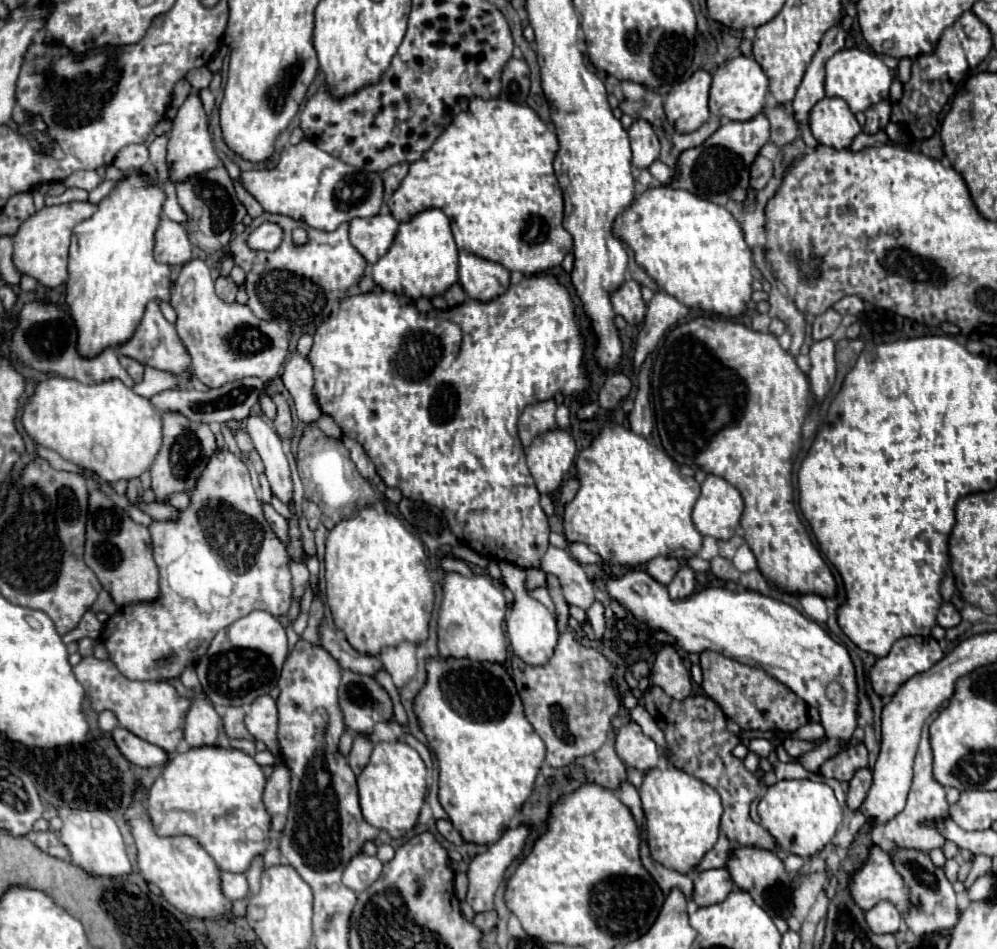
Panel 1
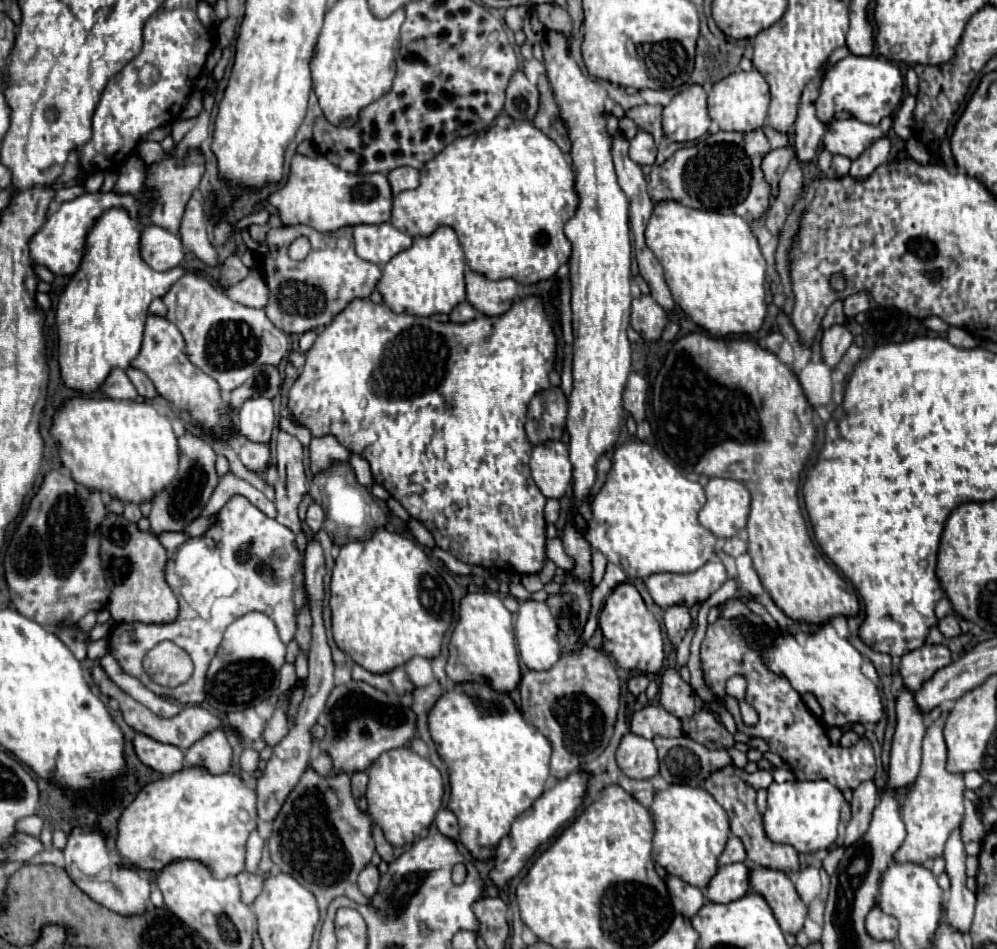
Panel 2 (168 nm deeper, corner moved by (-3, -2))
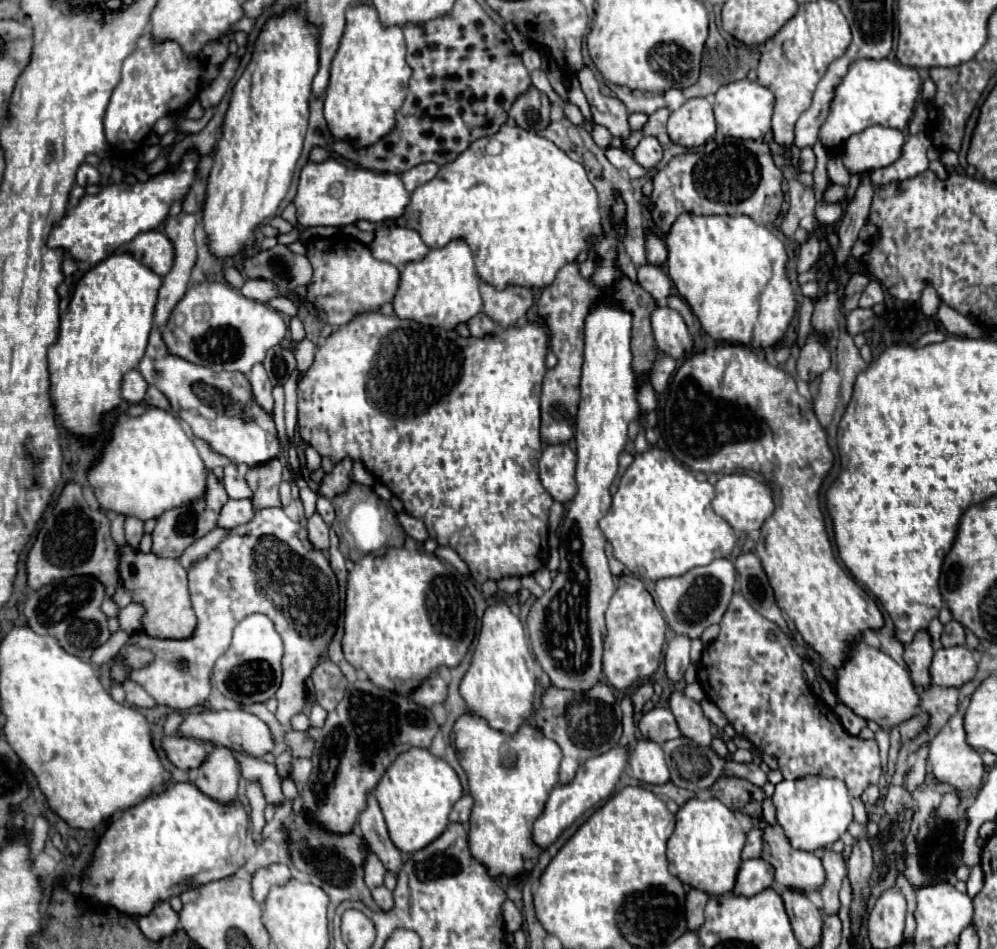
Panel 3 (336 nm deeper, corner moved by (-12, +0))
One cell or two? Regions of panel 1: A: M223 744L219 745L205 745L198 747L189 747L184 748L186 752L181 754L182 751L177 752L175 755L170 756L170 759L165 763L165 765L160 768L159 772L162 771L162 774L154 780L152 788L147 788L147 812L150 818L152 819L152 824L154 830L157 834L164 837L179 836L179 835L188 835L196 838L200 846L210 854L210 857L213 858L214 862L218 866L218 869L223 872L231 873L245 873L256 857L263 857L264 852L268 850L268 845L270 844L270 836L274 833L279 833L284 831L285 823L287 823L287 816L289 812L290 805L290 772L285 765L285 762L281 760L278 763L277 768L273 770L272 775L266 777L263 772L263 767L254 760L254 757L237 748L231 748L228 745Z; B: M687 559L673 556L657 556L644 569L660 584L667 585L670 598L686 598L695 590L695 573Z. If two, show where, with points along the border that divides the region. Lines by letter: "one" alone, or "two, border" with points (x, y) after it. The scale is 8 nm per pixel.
A: two, border (267, 777), (262, 800), (271, 820), (270, 828), (272, 832)
B: two, border (680, 559), (679, 566), (667, 585)

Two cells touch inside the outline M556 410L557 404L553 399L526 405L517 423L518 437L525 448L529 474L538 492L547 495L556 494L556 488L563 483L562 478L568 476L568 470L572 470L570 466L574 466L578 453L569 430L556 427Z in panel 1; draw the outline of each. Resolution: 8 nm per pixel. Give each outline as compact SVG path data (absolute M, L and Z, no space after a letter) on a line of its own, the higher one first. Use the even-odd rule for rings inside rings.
M553 399L524 407L517 423L518 437L523 448L529 447L539 434L557 428L556 410L557 404Z
M555 428L539 434L525 448L529 474L541 494L554 495L574 466L577 448L569 430Z

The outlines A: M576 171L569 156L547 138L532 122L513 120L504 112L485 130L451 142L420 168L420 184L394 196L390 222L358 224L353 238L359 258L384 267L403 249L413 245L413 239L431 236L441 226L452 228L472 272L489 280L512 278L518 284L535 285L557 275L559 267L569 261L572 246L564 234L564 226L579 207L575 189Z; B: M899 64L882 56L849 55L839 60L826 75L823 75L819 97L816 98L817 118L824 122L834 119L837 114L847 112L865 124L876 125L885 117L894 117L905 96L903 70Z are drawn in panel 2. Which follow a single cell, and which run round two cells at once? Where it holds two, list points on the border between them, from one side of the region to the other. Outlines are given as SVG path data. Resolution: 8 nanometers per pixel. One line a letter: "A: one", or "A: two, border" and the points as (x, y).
A: two, border (389, 223), (392, 223), (398, 229), (405, 231), (414, 238)
B: one

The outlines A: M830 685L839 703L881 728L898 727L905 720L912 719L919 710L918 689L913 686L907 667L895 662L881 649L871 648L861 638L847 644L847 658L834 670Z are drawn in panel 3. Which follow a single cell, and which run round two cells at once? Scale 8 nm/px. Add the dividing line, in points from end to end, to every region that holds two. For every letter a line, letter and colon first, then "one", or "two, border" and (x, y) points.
A: one

